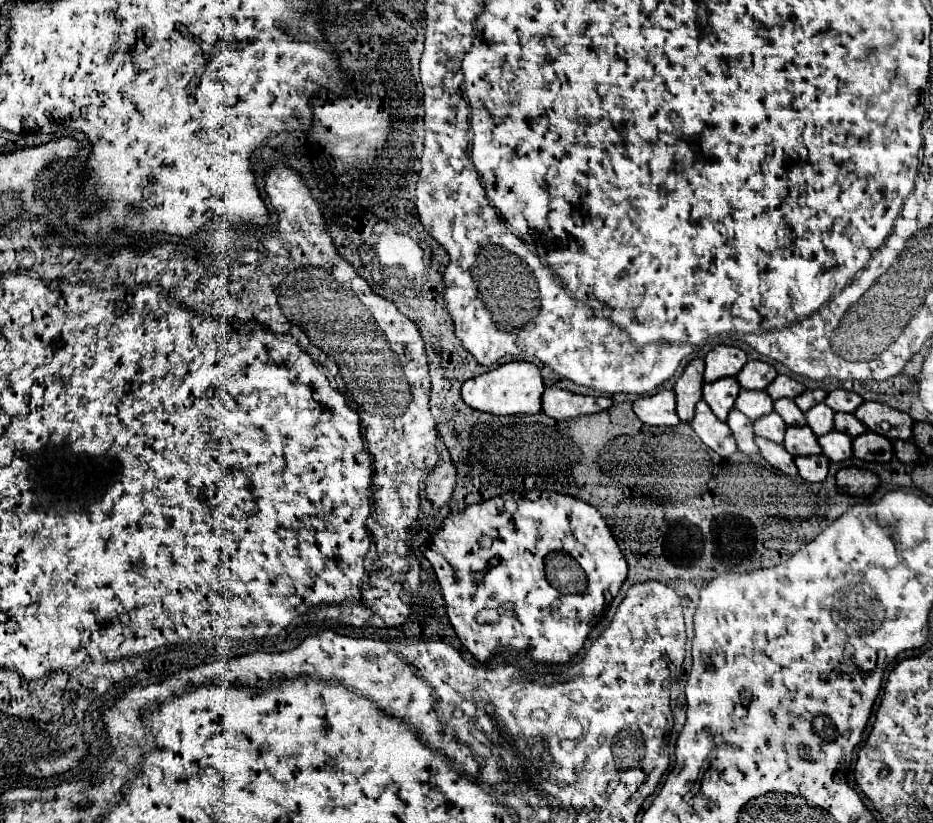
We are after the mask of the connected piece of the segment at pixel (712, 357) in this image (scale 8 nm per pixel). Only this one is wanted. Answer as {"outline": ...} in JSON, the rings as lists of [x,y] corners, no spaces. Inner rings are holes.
{"outline":[[[718,345],[706,355],[706,371],[704,371],[704,381],[712,383],[722,377],[736,377],[740,369],[746,365],[748,355],[738,349],[738,347],[728,347],[728,345]]]}

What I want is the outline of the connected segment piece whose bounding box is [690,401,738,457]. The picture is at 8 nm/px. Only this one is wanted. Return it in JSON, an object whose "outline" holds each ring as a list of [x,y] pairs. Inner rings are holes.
{"outline":[[[700,401],[696,405],[696,417],[690,423],[696,431],[696,435],[702,439],[704,445],[714,449],[720,457],[730,457],[738,451],[736,441],[732,437],[732,431],[724,421],[720,421],[706,401]]]}

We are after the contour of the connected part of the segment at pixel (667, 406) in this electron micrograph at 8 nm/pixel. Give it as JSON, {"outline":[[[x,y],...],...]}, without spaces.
{"outline":[[[660,391],[656,395],[640,397],[634,401],[634,413],[638,419],[646,425],[662,425],[662,427],[674,427],[680,423],[680,417],[676,413],[676,397],[674,391]]]}

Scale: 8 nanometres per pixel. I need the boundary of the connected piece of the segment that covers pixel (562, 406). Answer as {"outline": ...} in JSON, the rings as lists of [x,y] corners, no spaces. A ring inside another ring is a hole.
{"outline":[[[548,387],[542,397],[542,411],[552,419],[568,421],[582,415],[594,415],[610,409],[614,403],[610,397],[588,397],[588,395],[574,395],[570,391]]]}

